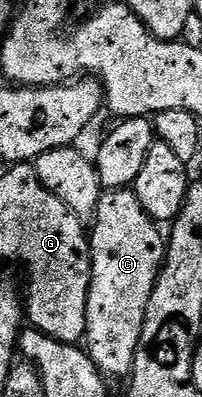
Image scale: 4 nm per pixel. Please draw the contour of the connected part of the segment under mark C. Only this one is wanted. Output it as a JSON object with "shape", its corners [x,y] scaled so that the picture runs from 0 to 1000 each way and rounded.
{"shape":[[[668,476],[515,479],[500,486],[485,524],[446,559],[455,703],[426,756],[426,836],[411,859],[436,861],[426,889],[520,955],[629,955],[653,940],[733,758],[752,730],[772,723],[772,705],[792,698],[792,673],[812,668],[822,647],[822,599],[807,587],[792,592],[792,579],[782,562],[703,524]]]}

